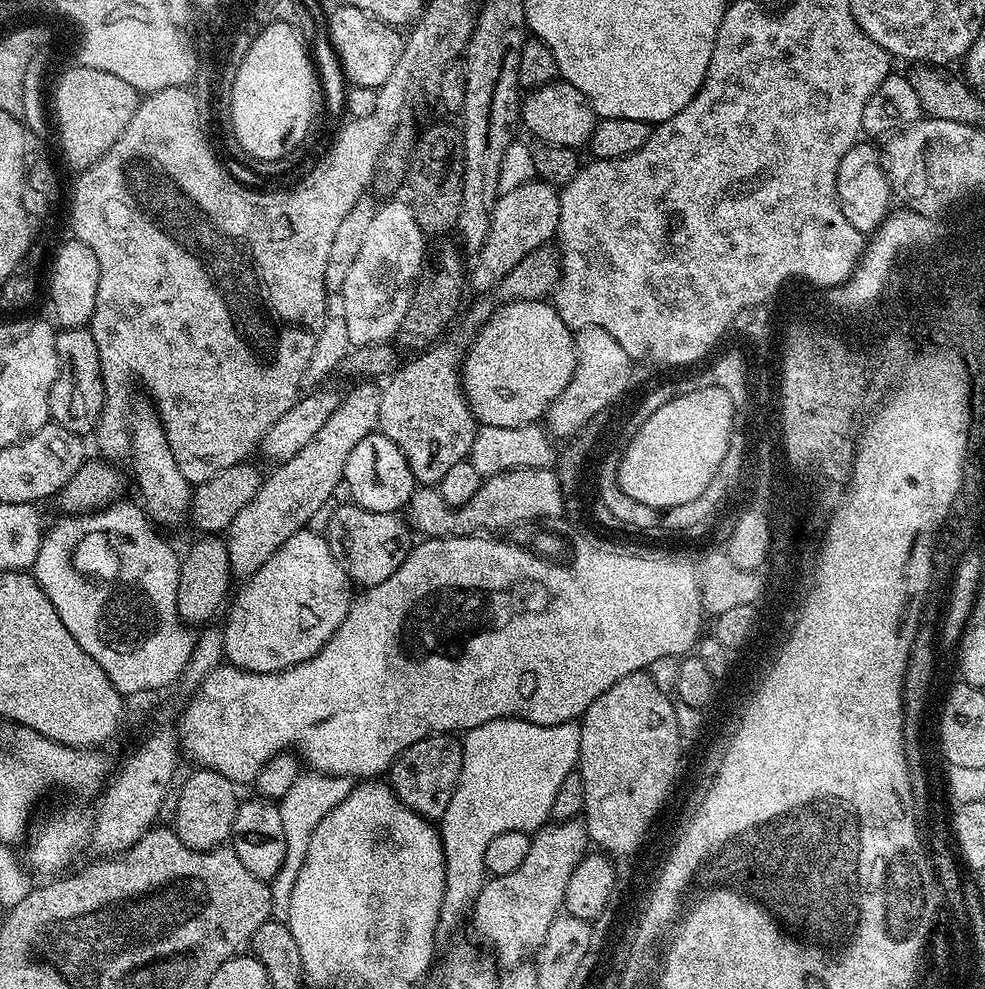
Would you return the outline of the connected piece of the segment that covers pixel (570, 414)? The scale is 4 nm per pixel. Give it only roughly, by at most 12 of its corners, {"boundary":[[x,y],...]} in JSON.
{"boundary":[[601,328],[575,333],[576,369],[548,407],[553,437],[574,434],[620,392],[624,353]]}

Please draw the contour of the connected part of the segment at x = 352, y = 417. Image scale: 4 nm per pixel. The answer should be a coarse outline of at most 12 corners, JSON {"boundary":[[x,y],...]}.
{"boundary":[[360,382],[326,426],[267,473],[226,529],[233,577],[253,576],[341,487],[380,419]]}

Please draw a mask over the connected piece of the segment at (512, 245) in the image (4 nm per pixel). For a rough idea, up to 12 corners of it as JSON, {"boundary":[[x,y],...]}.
{"boundary":[[539,178],[500,192],[470,268],[499,289],[556,235],[559,191]]}

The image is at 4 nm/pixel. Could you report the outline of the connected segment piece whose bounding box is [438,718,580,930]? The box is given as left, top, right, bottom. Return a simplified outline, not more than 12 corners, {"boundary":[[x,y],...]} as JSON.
{"boundary":[[579,723],[463,733],[438,821],[440,928],[465,923],[498,834],[549,823]]}

